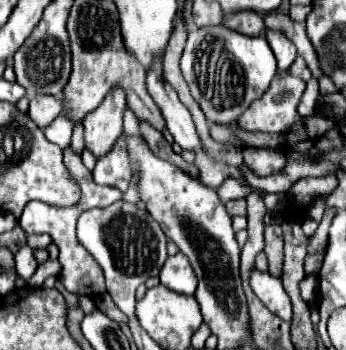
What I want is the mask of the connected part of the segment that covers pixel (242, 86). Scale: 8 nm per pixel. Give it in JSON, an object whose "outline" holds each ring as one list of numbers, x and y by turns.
{"outline":[[224,24,196,28,188,34,180,70,192,98,200,104,208,122,214,124,236,122,240,114,268,90,272,78,278,74,276,58,264,36,248,38]]}

